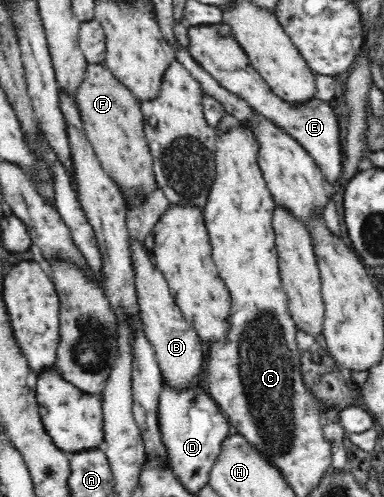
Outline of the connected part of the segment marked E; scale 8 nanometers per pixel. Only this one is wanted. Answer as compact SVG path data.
M227 23L205 26L189 26L188 50L191 57L207 71L217 83L225 90L237 95L247 102L259 115L273 121L279 129L291 135L319 165L325 179L332 185L340 178L342 172L341 143L339 121L328 102L317 97L303 102L303 104L290 104L279 98L257 73L243 48L231 33Z

